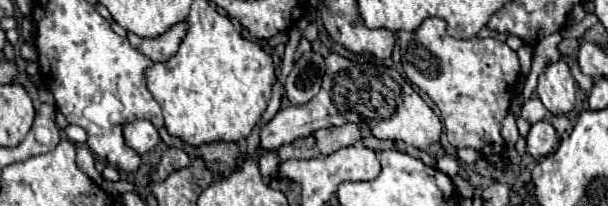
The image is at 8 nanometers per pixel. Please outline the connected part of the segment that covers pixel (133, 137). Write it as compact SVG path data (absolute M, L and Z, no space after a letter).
M133 121L123 127L125 145L131 147L135 153L147 153L159 143L159 133L151 125L151 121Z

